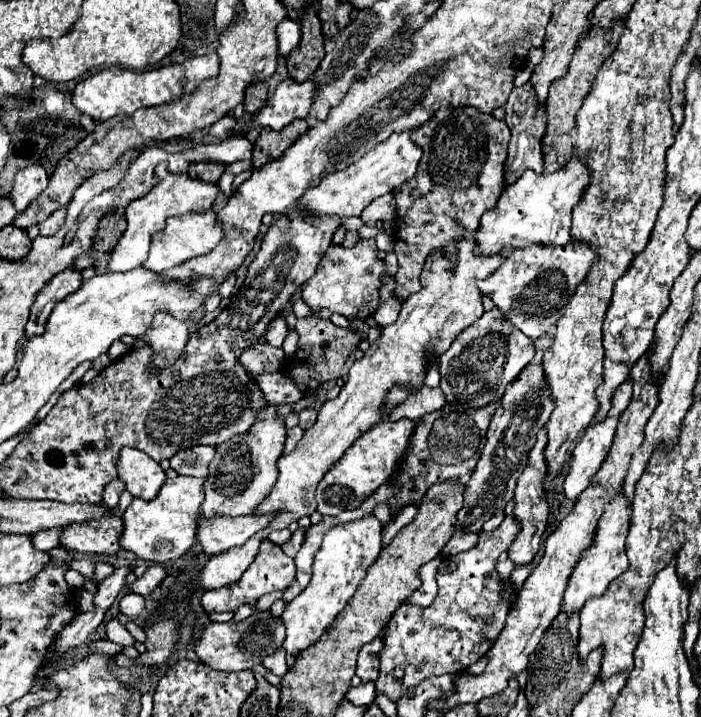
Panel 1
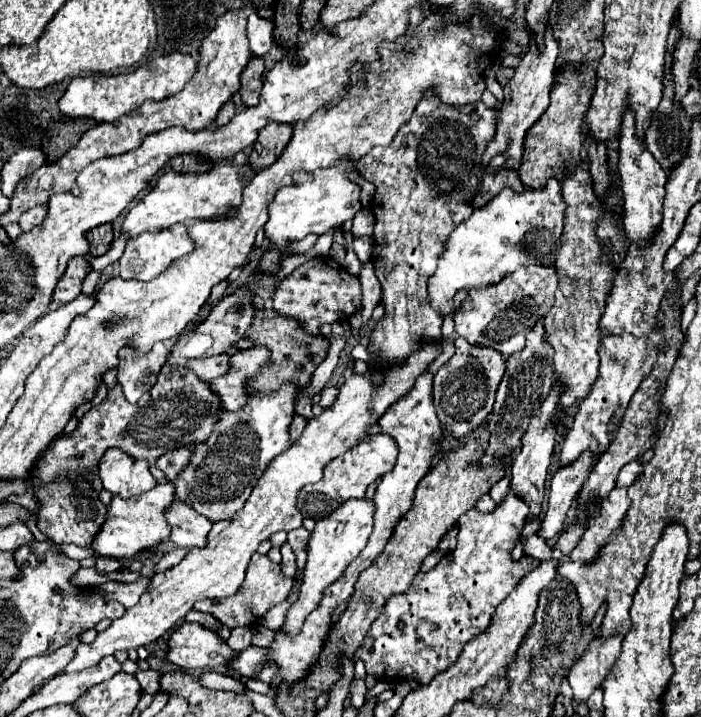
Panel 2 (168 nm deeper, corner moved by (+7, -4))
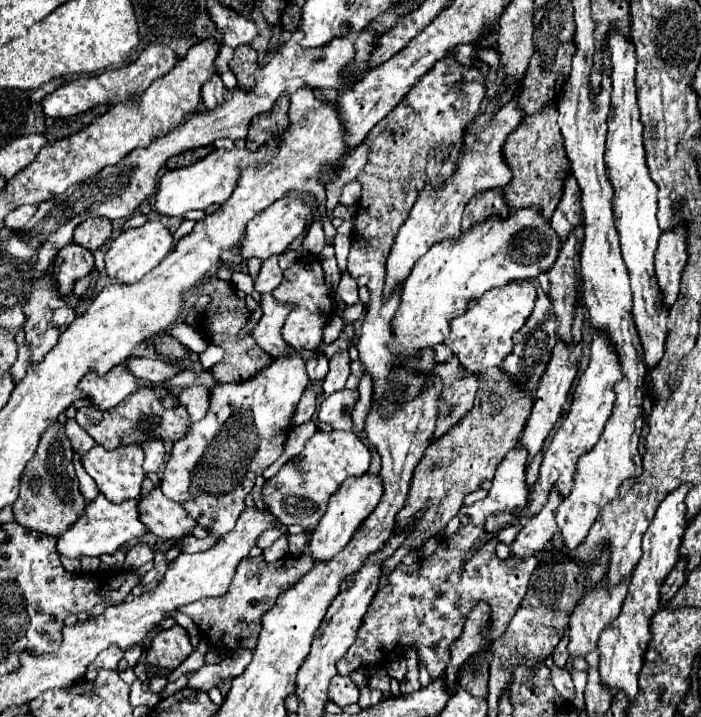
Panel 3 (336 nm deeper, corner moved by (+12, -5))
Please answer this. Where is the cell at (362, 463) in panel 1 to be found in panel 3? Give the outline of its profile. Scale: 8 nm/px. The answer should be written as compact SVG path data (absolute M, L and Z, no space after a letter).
M332 430L328 432L316 432L304 450L300 452L300 468L294 470L294 466L284 464L280 472L264 484L262 496L268 510L286 526L300 524L306 532L310 532L320 518L324 516L328 508L330 496L340 488L340 484L346 478L352 476L364 476L370 468L372 450L352 432L340 432Z

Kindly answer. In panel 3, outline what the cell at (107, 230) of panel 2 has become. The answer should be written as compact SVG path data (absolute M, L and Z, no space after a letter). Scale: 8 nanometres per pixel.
M90 218L82 222L74 232L74 242L88 248L90 252L98 250L112 234L112 224L104 218Z

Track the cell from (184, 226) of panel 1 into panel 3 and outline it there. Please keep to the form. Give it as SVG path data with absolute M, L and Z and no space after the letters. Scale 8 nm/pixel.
M146 222L140 228L122 232L116 240L112 240L106 252L108 276L122 284L140 282L152 268L160 264L160 260L164 260L164 256L168 256L168 252L172 250L172 242L174 242L174 234L162 222Z

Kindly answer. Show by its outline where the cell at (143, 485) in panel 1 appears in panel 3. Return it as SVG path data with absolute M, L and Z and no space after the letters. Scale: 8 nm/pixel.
M138 444L122 446L116 450L106 450L102 446L94 446L88 454L82 456L82 464L84 464L86 472L98 484L98 490L110 502L124 502L124 500L140 496L140 486L142 486L146 474L142 470L142 448Z

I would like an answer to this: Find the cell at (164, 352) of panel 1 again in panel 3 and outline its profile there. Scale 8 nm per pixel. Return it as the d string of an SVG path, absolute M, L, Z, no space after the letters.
M120 364L112 368L106 376L98 376L90 372L80 382L80 388L86 392L86 396L92 400L94 406L108 410L120 404L128 394L136 392L140 388L140 380L128 372L126 364Z

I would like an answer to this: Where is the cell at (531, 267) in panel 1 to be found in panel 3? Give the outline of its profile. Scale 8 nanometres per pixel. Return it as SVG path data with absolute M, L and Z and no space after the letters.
M530 280L508 282L498 294L480 298L464 316L450 322L448 346L460 358L460 364L470 372L482 374L492 366L500 366L504 356L512 352L512 336L524 326L536 302L536 284Z

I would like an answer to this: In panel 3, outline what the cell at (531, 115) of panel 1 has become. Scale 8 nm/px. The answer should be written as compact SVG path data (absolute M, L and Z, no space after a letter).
M492 190L492 192L480 192L480 196L474 196L466 208L464 208L464 218L462 218L462 230L472 228L476 222L488 218L490 214L500 214L508 216L510 208L508 202L504 200L502 190Z

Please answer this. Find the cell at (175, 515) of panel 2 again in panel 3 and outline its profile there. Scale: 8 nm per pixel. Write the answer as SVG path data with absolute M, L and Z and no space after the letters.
M158 486L148 496L140 496L140 520L162 540L180 540L196 528L196 520L180 504L168 500Z

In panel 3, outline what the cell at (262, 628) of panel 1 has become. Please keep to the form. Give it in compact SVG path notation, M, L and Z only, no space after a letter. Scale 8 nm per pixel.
M176 624L176 626L172 626L168 630L162 630L160 634L154 636L146 660L152 666L174 670L190 654L192 654L192 642L190 642L188 630L182 628L180 624Z

